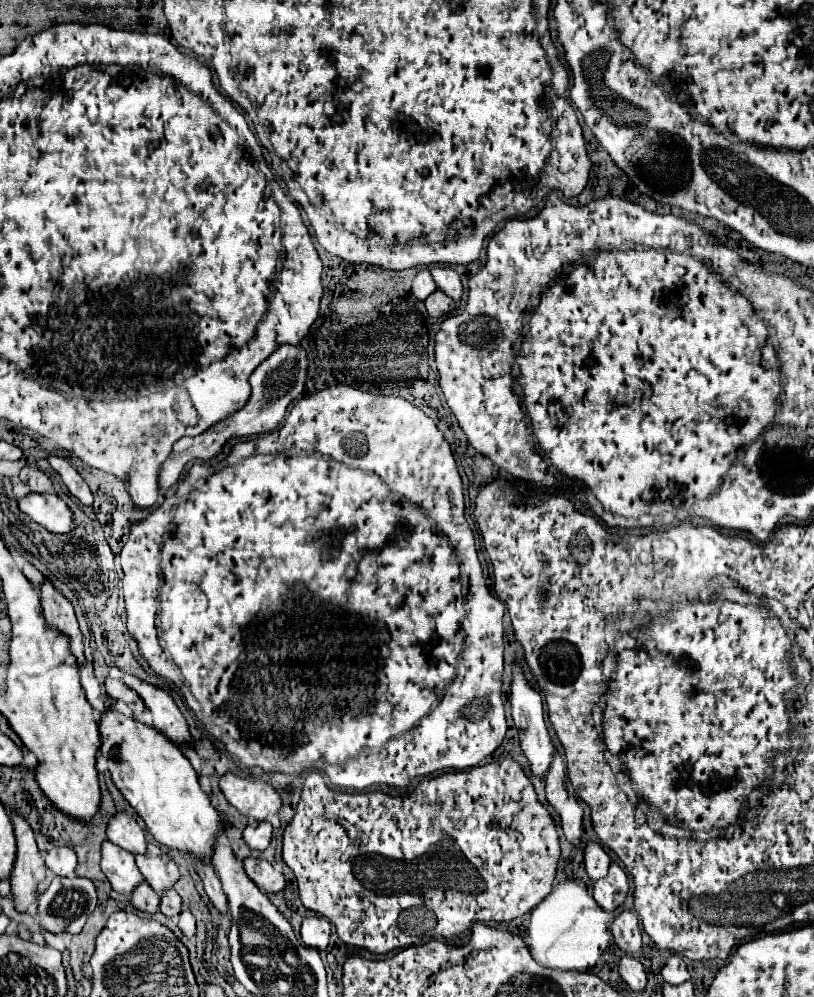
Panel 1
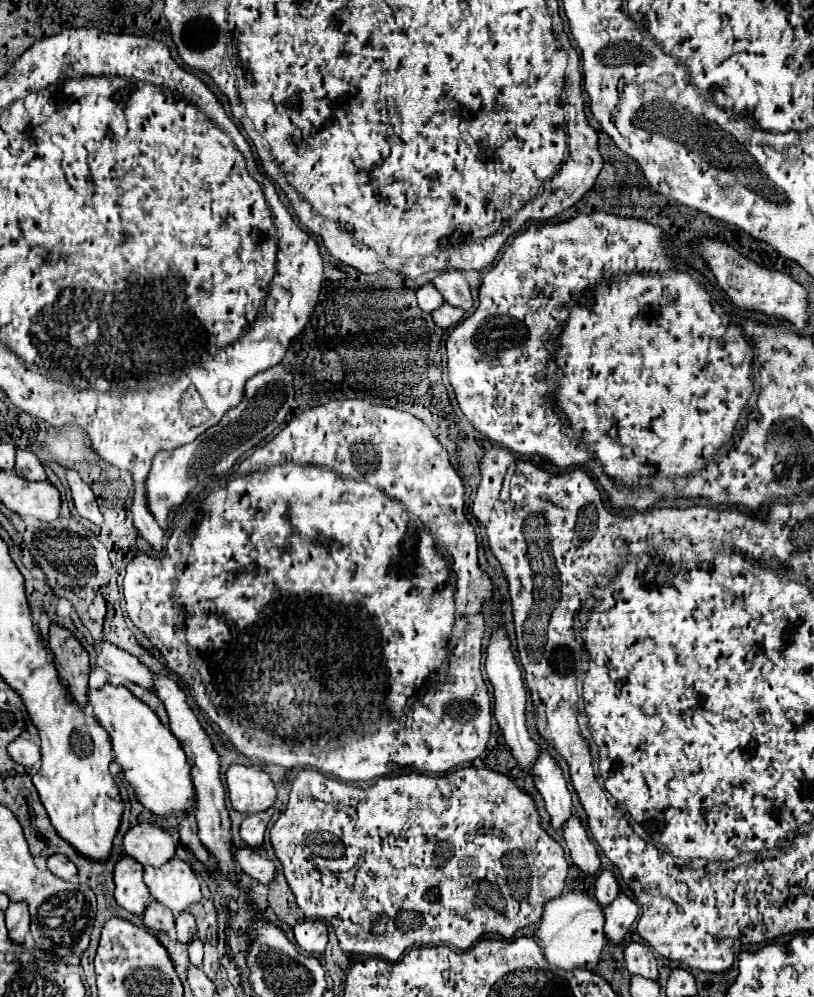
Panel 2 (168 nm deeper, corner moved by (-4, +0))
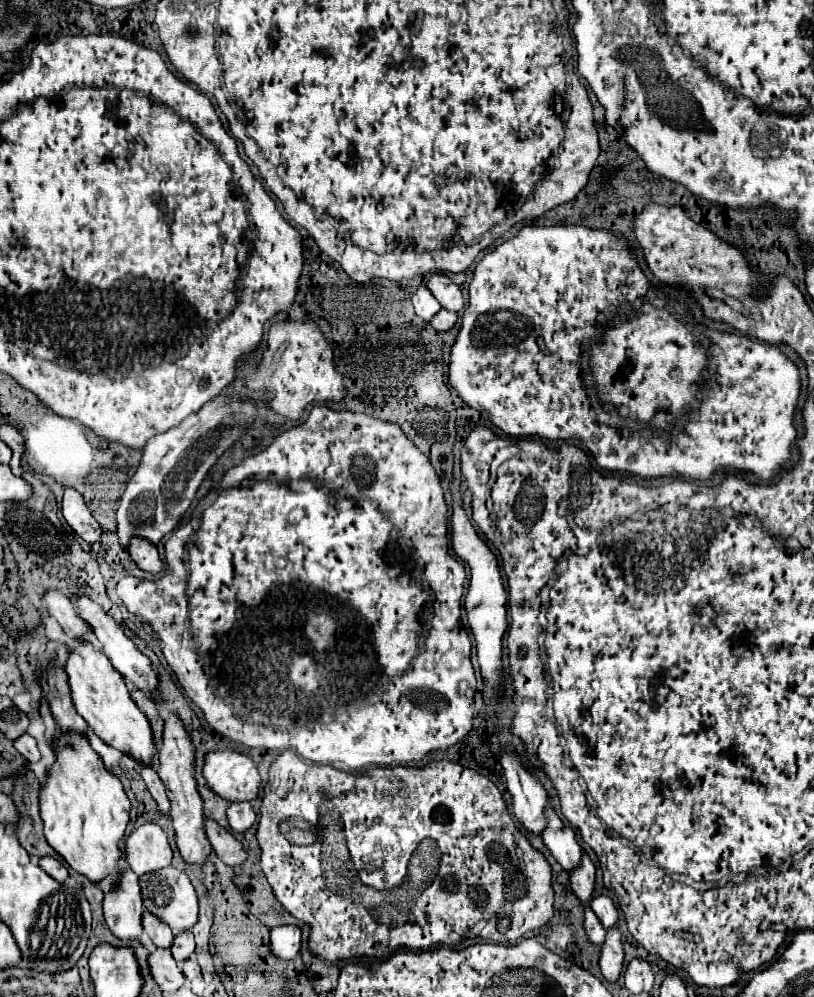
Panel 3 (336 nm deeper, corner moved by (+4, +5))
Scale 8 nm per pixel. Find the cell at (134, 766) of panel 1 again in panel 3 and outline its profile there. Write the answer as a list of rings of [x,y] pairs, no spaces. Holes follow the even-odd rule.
[[[83,643],[79,647],[71,647],[69,661],[65,663],[65,671],[69,675],[69,685],[73,693],[73,705],[77,713],[87,721],[91,731],[103,739],[103,743],[115,747],[117,751],[133,757],[141,765],[155,765],[155,743],[149,719],[143,711],[131,701],[127,685],[119,671],[111,665],[111,661],[91,643]]]

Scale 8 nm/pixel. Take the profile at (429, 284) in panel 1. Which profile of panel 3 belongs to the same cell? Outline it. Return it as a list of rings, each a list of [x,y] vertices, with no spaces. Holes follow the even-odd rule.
[[[421,285],[421,287],[413,293],[411,301],[413,301],[415,313],[417,313],[423,321],[429,321],[429,319],[435,315],[435,311],[439,311],[439,309],[441,309],[439,301],[431,295],[431,291],[427,291],[427,287],[425,287],[425,285]]]

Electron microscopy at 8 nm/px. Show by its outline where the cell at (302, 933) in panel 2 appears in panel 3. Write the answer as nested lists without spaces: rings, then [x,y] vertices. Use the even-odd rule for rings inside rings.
[[[281,925],[271,929],[271,951],[281,959],[295,959],[301,951],[303,933],[299,925]]]

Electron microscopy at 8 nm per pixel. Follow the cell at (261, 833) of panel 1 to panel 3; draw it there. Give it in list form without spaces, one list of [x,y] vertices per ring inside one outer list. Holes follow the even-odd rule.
[[[231,803],[231,807],[227,809],[227,819],[235,833],[247,833],[255,823],[255,811],[249,803]]]

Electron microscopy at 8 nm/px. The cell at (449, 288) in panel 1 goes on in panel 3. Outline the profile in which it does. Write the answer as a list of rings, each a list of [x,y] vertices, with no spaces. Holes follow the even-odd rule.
[[[433,273],[427,281],[427,289],[435,295],[435,299],[441,303],[443,309],[461,311],[465,305],[461,289],[443,273]]]

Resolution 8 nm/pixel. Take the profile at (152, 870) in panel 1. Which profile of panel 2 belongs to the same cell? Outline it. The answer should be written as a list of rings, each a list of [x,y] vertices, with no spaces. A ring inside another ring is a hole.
[[[171,860],[159,868],[145,868],[145,884],[151,898],[167,906],[173,914],[187,912],[201,900],[199,880],[183,860]]]

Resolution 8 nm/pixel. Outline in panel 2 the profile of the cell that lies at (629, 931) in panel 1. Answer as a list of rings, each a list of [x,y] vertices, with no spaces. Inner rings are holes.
[[[631,942],[625,946],[625,966],[627,966],[629,974],[633,974],[633,976],[643,976],[649,980],[659,978],[657,960],[655,960],[651,948],[641,946],[639,942]]]

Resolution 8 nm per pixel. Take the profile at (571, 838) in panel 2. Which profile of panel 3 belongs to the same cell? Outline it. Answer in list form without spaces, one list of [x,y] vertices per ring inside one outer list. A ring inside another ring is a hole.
[[[583,853],[581,867],[579,869],[575,867],[575,871],[571,871],[569,881],[571,881],[573,893],[577,895],[577,899],[581,903],[589,903],[593,895],[593,885],[595,885],[595,865],[587,853]]]

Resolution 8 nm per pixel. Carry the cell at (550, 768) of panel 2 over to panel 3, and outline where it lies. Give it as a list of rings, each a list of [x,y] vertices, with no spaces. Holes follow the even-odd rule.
[[[549,797],[547,803],[547,831],[543,831],[543,841],[553,857],[561,863],[565,871],[571,871],[581,861],[581,847],[575,839],[575,831],[561,821],[559,811],[555,807],[555,797]]]

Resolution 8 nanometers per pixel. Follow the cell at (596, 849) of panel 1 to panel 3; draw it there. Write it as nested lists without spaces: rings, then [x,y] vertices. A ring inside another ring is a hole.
[[[597,895],[593,897],[593,901],[589,903],[589,907],[595,911],[595,915],[599,917],[599,921],[603,923],[605,929],[613,927],[617,923],[617,907],[613,905],[613,901],[607,895]]]

